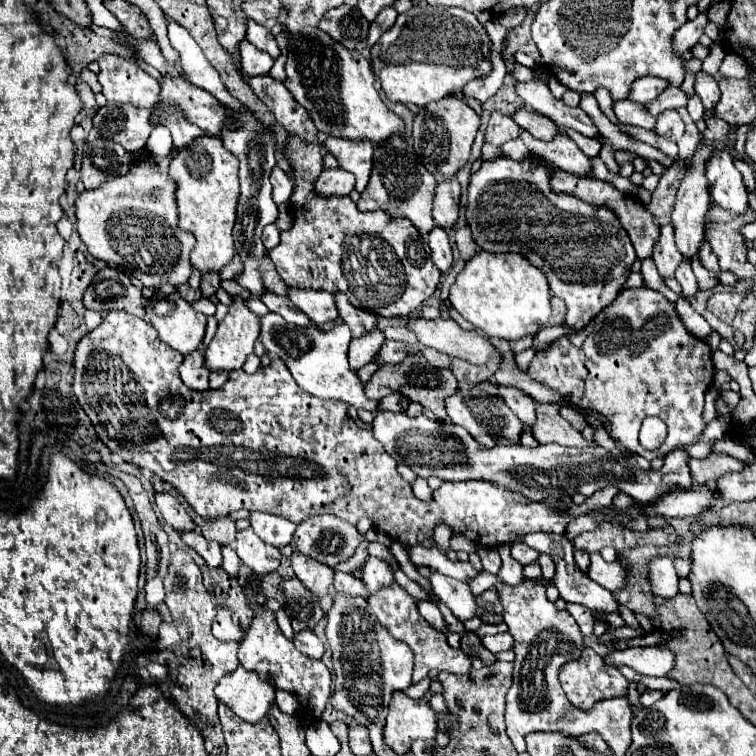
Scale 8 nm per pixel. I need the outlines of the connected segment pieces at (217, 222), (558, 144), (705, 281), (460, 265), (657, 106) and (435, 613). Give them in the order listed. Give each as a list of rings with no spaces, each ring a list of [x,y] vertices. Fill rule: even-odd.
[[[202,136],[182,148],[170,162],[170,176],[178,184],[178,226],[196,238],[196,248],[190,254],[192,268],[200,270],[202,276],[210,270],[220,272],[234,258],[232,226],[238,204],[238,160],[222,146],[218,136]]]
[[[558,132],[552,142],[540,142],[530,134],[520,134],[520,138],[532,154],[542,156],[554,162],[556,166],[562,166],[562,170],[572,172],[574,176],[580,176],[580,178],[590,176],[592,172],[590,158],[568,138],[566,132]]]
[[[698,258],[692,260],[692,270],[694,270],[694,274],[696,274],[696,278],[698,278],[698,286],[700,286],[702,290],[710,290],[710,288],[718,286],[718,278],[716,278],[710,270],[706,270]]]
[[[459,260],[457,263],[455,263],[453,267],[451,267],[451,269],[449,270],[443,282],[440,295],[440,305],[443,312],[448,312],[448,307],[445,305],[444,301],[448,299],[450,287],[455,282],[456,276],[463,270],[465,264],[466,261],[464,260]]]
[[[668,86],[654,102],[646,104],[646,110],[650,112],[652,118],[658,118],[660,112],[670,110],[670,108],[678,108],[678,106],[686,106],[686,94],[680,88]]]
[[[420,602],[418,604],[418,610],[420,610],[420,614],[428,620],[428,624],[432,624],[436,630],[446,633],[446,624],[444,618],[438,608],[434,606],[434,604],[430,604],[430,602]]]

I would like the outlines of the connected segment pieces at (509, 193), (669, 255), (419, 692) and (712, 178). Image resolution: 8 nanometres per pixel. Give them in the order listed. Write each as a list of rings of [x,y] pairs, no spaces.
[[[500,156],[490,162],[482,162],[482,168],[470,178],[466,220],[480,250],[494,254],[516,252],[528,258],[530,264],[540,268],[548,278],[552,294],[566,302],[568,312],[564,324],[576,330],[582,330],[604,306],[614,302],[626,282],[628,266],[632,266],[636,260],[636,252],[632,248],[632,242],[628,240],[626,230],[606,206],[592,206],[574,196],[552,194],[546,166],[530,158],[514,162],[506,156]]]
[[[672,224],[660,226],[660,236],[658,236],[658,242],[654,248],[656,248],[656,252],[652,252],[652,260],[654,260],[660,276],[664,276],[664,278],[674,276],[674,270],[682,262],[682,254],[678,254]]]
[[[429,677],[424,678],[417,684],[411,684],[404,693],[413,699],[420,699],[430,688],[432,680]]]
[[[718,152],[712,156],[706,166],[706,178],[712,200],[722,206],[722,210],[744,214],[750,208],[742,174],[734,168],[732,156],[728,152]]]

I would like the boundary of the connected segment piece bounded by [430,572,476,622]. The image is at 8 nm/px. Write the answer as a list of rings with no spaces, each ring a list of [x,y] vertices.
[[[438,572],[430,576],[430,582],[432,582],[434,594],[450,608],[450,612],[460,622],[476,618],[476,596],[472,594],[466,582],[446,578],[444,574],[438,574]]]

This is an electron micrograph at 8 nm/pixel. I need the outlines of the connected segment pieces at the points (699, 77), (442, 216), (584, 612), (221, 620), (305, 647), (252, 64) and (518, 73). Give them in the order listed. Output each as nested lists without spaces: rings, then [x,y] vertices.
[[[704,70],[696,72],[696,80],[694,80],[694,90],[700,96],[702,104],[706,110],[712,110],[720,98],[720,88],[718,82],[714,80],[714,76],[706,74]]]
[[[456,178],[440,180],[434,196],[434,222],[442,226],[442,230],[450,230],[456,226],[460,216],[460,184]]]
[[[566,604],[566,610],[572,614],[572,618],[578,622],[582,636],[592,636],[592,626],[594,626],[594,616],[586,606],[578,604]]]
[[[218,608],[216,620],[212,624],[212,634],[218,640],[234,640],[234,642],[242,642],[244,638],[244,632],[240,630],[240,624],[238,624],[238,616],[228,612],[226,608]]]
[[[302,630],[302,632],[296,632],[294,636],[294,646],[306,654],[308,658],[314,658],[314,660],[322,660],[322,654],[324,654],[324,644],[320,642],[320,638],[312,632],[312,630]]]
[[[246,40],[240,42],[238,54],[240,54],[240,72],[242,72],[244,76],[248,76],[248,78],[270,72],[272,64],[274,64],[274,60],[272,60],[266,52],[258,50],[256,46],[252,46],[252,44],[246,42]]]
[[[514,64],[514,68],[510,66],[508,68],[512,74],[514,74],[514,78],[516,80],[520,80],[520,82],[528,82],[528,80],[534,80],[534,70],[530,70],[530,68],[526,68],[526,66],[522,66],[522,64]]]

